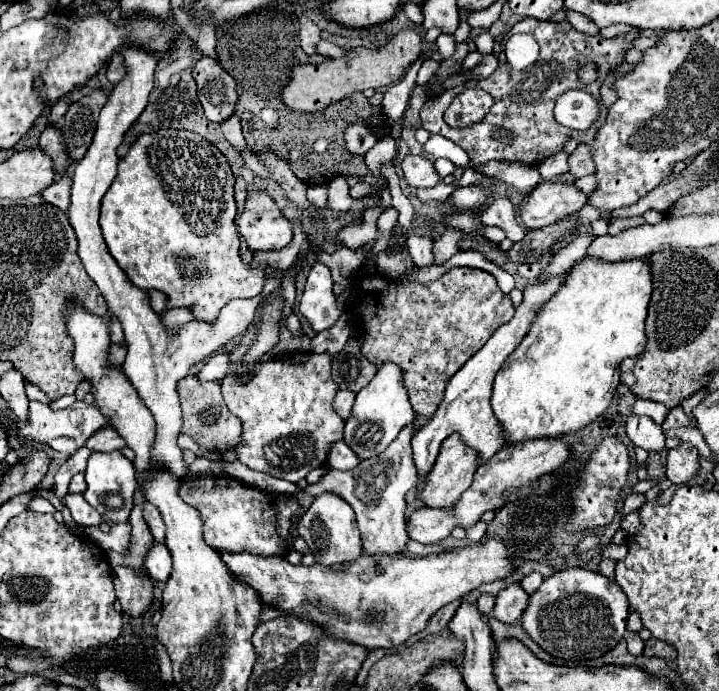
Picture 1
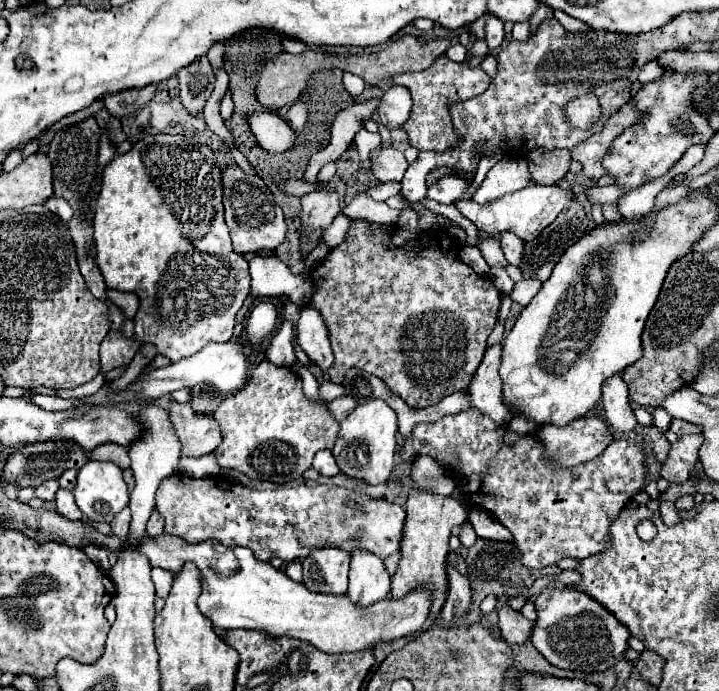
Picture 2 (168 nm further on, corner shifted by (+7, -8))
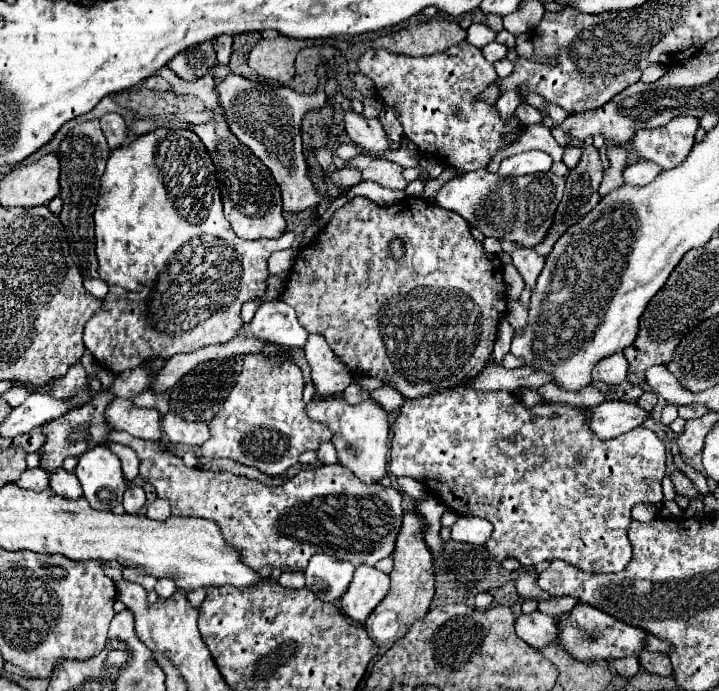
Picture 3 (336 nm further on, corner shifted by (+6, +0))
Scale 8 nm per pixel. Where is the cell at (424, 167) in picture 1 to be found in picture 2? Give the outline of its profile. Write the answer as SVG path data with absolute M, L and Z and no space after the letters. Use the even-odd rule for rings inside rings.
M381 146L379 150L371 152L371 172L381 182L391 182L391 180L401 182L407 166L409 164L403 158L403 152L395 150L395 148Z

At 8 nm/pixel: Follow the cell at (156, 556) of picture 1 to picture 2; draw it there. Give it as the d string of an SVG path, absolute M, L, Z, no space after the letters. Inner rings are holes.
M153 568L153 584L155 584L155 594L161 598L167 598L171 586L173 586L173 572L161 570L161 568Z

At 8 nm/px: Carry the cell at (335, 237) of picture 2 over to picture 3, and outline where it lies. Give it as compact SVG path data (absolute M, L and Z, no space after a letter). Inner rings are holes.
M158 128L158 130L152 130L148 134L138 136L134 142L120 146L120 148L110 152L104 176L100 178L100 196L98 196L98 204L96 204L96 254L98 254L98 262L100 262L100 278L110 286L110 292L104 298L106 310L100 310L84 328L86 350L98 360L100 366L104 366L110 372L120 374L124 370L132 370L136 366L142 366L144 362L150 362L154 358L168 360L174 354L184 354L184 352L188 354L188 352L200 350L200 348L210 346L210 344L220 344L220 342L230 340L232 334L242 324L240 306L246 300L260 298L264 294L266 278L268 278L266 260L270 258L270 254L276 250L286 250L286 248L294 246L294 242L300 246L304 246L306 242L310 244L312 238L316 238L324 228L326 228L326 224L320 224L320 218L316 218L304 226L302 238L296 238L296 234L292 230L292 232L282 234L276 240L240 240L240 238L236 238L228 220L222 214L222 198L220 198L218 182L216 182L216 168L212 164L208 150L204 148L204 142L192 130L180 130L180 128L176 128L176 130Z

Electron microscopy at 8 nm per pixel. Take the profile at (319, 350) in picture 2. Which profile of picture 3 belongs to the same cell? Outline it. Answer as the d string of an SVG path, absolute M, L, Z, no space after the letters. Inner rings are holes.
M310 334L304 344L304 354L312 368L314 388L320 396L342 394L352 382L352 374L348 374L348 368L334 356L324 336Z

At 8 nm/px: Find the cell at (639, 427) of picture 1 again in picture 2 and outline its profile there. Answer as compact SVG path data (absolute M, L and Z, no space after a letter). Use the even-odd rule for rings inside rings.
M615 374L603 382L601 400L605 406L605 418L607 418L609 426L615 428L615 432L619 432L619 434L627 434L637 426L637 420L629 406L627 394L629 394L629 388L619 374Z

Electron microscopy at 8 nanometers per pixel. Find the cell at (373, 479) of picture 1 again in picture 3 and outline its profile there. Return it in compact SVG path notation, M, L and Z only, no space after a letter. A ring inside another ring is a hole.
M356 566L352 584L342 596L342 610L356 622L364 622L384 600L390 588L390 576L374 566Z

